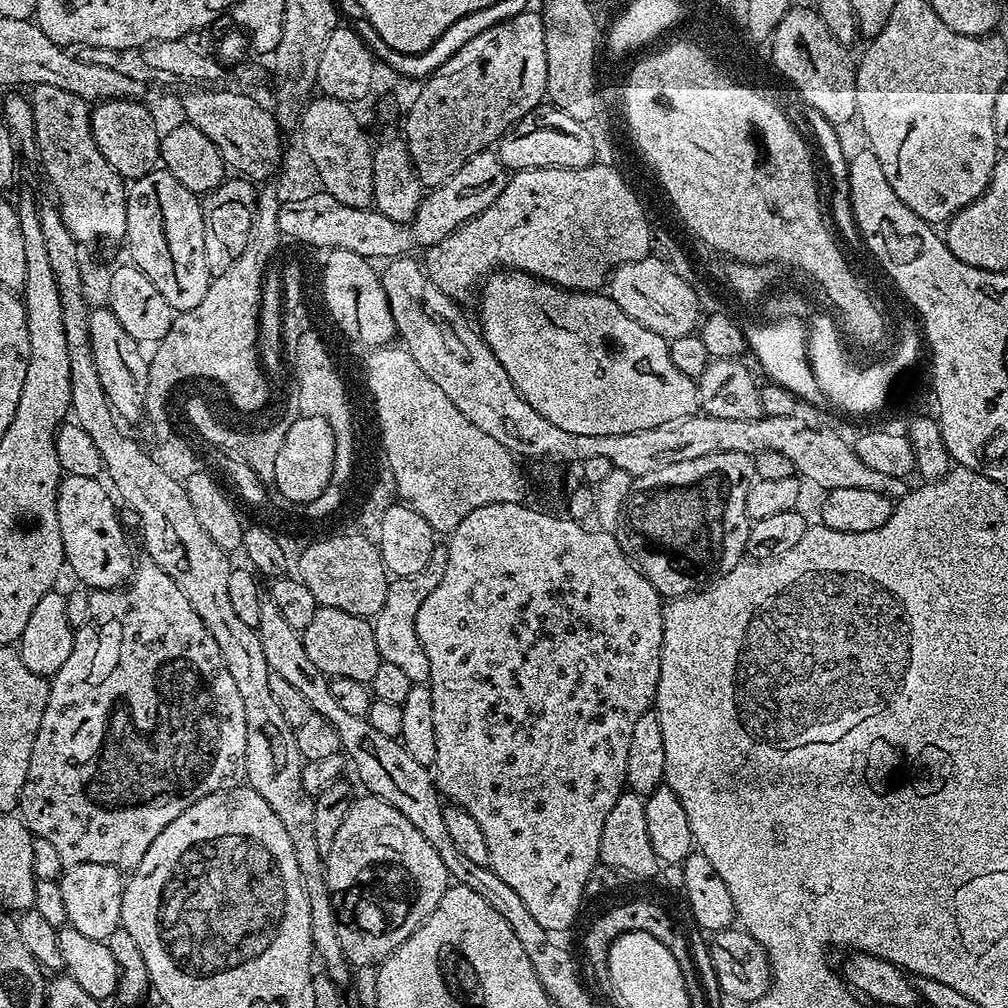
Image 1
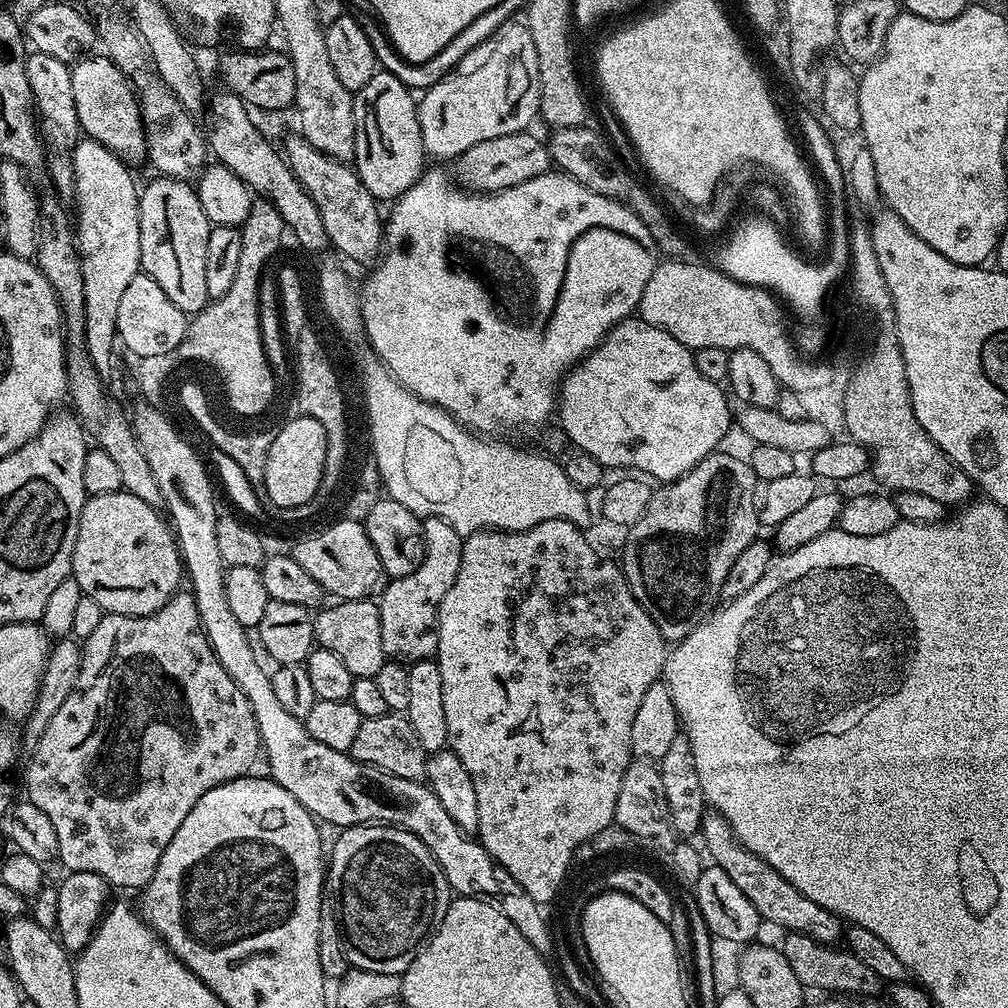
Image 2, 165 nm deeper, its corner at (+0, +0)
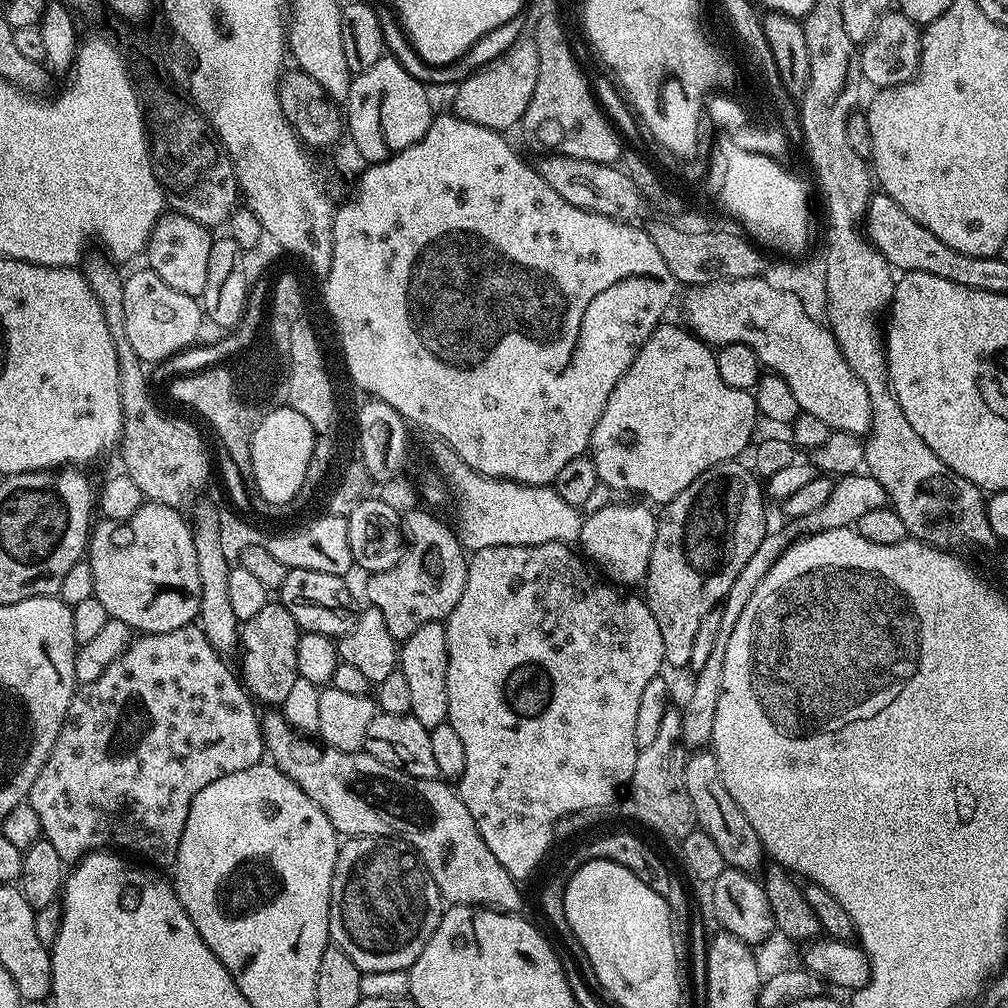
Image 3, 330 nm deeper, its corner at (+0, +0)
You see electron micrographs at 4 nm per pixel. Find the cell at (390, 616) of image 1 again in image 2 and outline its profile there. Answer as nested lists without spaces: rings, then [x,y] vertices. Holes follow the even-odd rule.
[[[437,516],[423,517],[422,523],[424,557],[418,570],[389,579],[378,597],[382,622],[382,650],[385,657],[396,662],[430,660],[435,657],[438,646],[436,633],[438,610],[442,598],[446,598],[446,590],[454,586],[454,578],[458,578],[460,569],[464,541],[458,530],[454,530],[450,522]]]

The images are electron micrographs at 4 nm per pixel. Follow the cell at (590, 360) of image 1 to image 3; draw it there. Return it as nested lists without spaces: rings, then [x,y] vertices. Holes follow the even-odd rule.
[[[660,323],[652,331],[650,338],[646,338],[646,342],[640,347],[639,354],[636,355],[636,361],[632,363],[628,373],[614,386],[614,390],[604,407],[602,419],[594,426],[592,443],[590,445],[590,456],[596,461],[599,483],[610,486],[617,493],[641,492],[642,495],[649,496],[652,500],[657,500],[657,505],[660,506],[671,504],[675,496],[682,494],[682,490],[686,490],[686,486],[690,486],[690,482],[697,480],[706,470],[710,470],[719,464],[727,464],[735,461],[739,457],[736,455],[748,443],[750,443],[749,445],[753,443],[752,431],[756,428],[756,420],[758,421],[755,395],[751,391],[743,392],[734,386],[726,386],[726,382],[722,382],[722,374],[718,374],[716,352],[709,345],[705,344],[699,336],[689,331],[687,327],[681,326],[679,328],[676,324],[668,323]]]

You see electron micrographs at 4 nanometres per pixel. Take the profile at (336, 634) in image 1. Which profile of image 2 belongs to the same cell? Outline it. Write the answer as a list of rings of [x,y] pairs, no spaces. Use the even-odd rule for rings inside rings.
[[[372,598],[342,600],[332,602],[329,608],[323,608],[321,607],[315,613],[312,622],[316,644],[326,650],[334,650],[334,654],[338,654],[338,658],[342,658],[342,662],[346,662],[346,670],[350,670],[352,677],[375,678],[378,670],[382,670],[382,666],[386,662],[382,650],[382,622],[380,621],[379,603]]]

